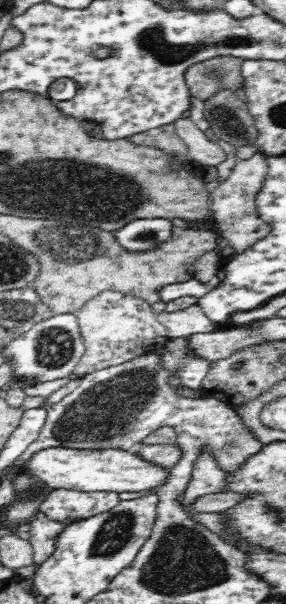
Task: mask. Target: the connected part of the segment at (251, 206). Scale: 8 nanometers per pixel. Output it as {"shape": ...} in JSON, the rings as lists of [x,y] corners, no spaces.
{"shape":[[[257,152],[247,160],[238,160],[229,178],[220,182],[211,194],[210,210],[217,222],[217,234],[227,240],[227,246],[232,247],[235,253],[252,247],[255,242],[269,234],[269,223],[259,217],[255,202],[257,192],[261,190],[268,173],[267,157]]]}

